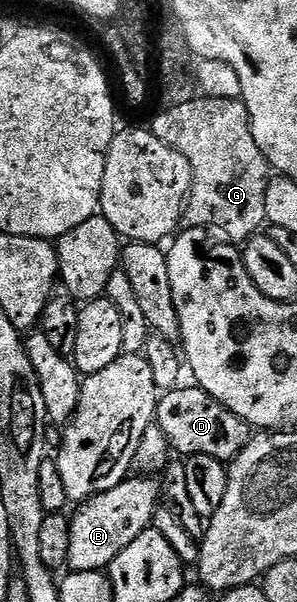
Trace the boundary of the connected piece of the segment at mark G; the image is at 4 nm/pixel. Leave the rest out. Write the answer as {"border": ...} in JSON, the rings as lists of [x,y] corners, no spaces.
{"border":[[[196,96],[188,104],[162,108],[154,118],[152,129],[156,137],[164,140],[164,144],[176,148],[176,152],[180,152],[180,156],[184,156],[184,160],[188,160],[192,168],[190,197],[186,199],[184,211],[184,222],[187,227],[215,226],[230,237],[227,239],[245,240],[253,238],[267,225],[264,196],[268,192],[272,167],[264,152],[260,152],[260,144],[256,144],[256,136],[252,136],[248,108],[241,100]]]}

